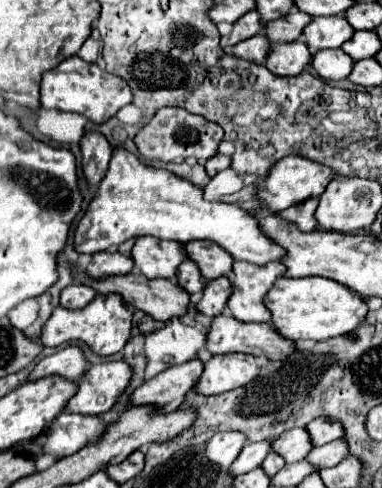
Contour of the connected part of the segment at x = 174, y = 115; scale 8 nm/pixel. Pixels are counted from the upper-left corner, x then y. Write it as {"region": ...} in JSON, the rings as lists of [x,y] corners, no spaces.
{"region":[[[161,108],[135,136],[135,144],[147,160],[163,160],[163,162],[175,162],[175,160],[185,160],[185,158],[197,158],[197,160],[207,160],[205,168],[209,176],[215,176],[217,172],[229,168],[231,158],[217,154],[217,146],[223,140],[223,128],[217,126],[215,122],[205,120],[203,116],[191,114],[183,108]]]}

